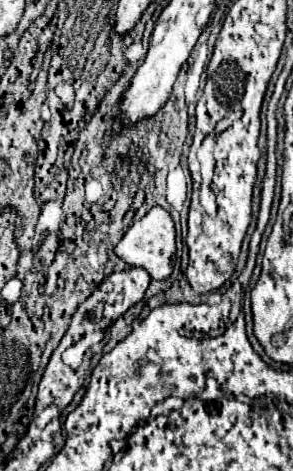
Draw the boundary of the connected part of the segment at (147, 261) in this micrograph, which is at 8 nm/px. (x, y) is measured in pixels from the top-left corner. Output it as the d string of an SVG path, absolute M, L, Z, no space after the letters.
M153 206L139 222L125 232L121 242L115 246L115 254L131 266L145 268L153 280L165 280L171 274L171 256L175 254L175 224L167 210Z

